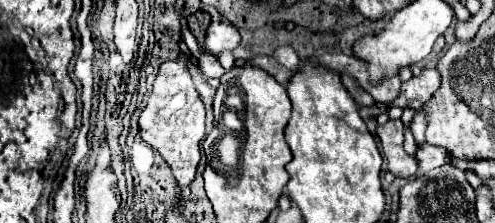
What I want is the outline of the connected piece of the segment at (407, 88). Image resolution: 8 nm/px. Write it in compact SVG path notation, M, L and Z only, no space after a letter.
M424 68L420 76L410 78L408 82L402 84L400 100L394 102L394 106L400 106L400 108L410 106L418 110L434 96L438 88L440 88L440 72L436 68Z

